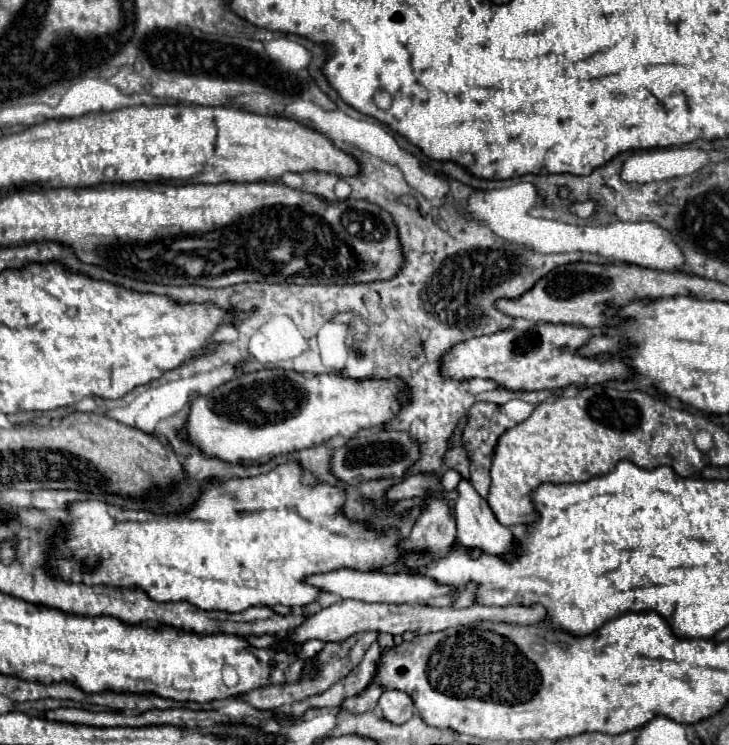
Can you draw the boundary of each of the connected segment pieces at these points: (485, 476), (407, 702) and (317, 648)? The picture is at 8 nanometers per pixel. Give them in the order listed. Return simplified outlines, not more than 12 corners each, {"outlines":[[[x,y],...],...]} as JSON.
{"outlines":[[[501,406],[469,410],[463,444],[471,484],[489,494],[489,468],[501,432],[513,428]],[[385,690],[377,706],[383,718],[403,724],[415,714],[401,690]],[[323,640],[301,644],[299,656],[315,656],[325,646]]]}

